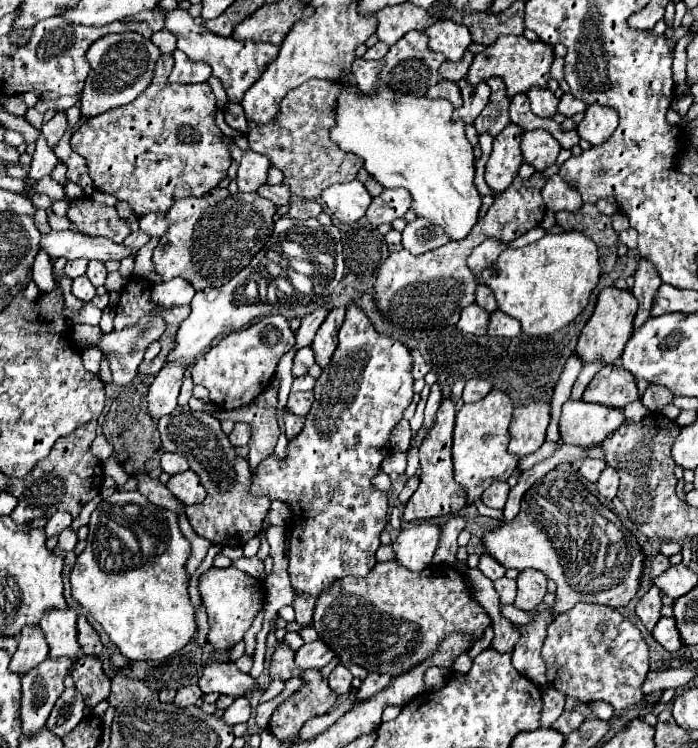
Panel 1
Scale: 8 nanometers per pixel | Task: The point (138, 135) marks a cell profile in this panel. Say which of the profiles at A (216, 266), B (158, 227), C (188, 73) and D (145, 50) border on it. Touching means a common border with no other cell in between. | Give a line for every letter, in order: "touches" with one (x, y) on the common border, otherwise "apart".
A: touches (191, 196)
B: touches (153, 211)
C: touches (177, 82)
D: touches (131, 100)

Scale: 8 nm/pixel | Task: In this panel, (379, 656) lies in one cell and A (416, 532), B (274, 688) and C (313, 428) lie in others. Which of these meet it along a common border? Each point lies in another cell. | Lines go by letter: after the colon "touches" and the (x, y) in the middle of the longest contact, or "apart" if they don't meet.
A: touches (411, 570)
B: apart
C: touches (347, 576)

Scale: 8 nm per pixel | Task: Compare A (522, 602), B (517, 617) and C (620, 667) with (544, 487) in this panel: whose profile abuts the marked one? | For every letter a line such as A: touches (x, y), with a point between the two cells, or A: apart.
A: touches (537, 569)
B: touches (527, 622)
C: touches (561, 614)

